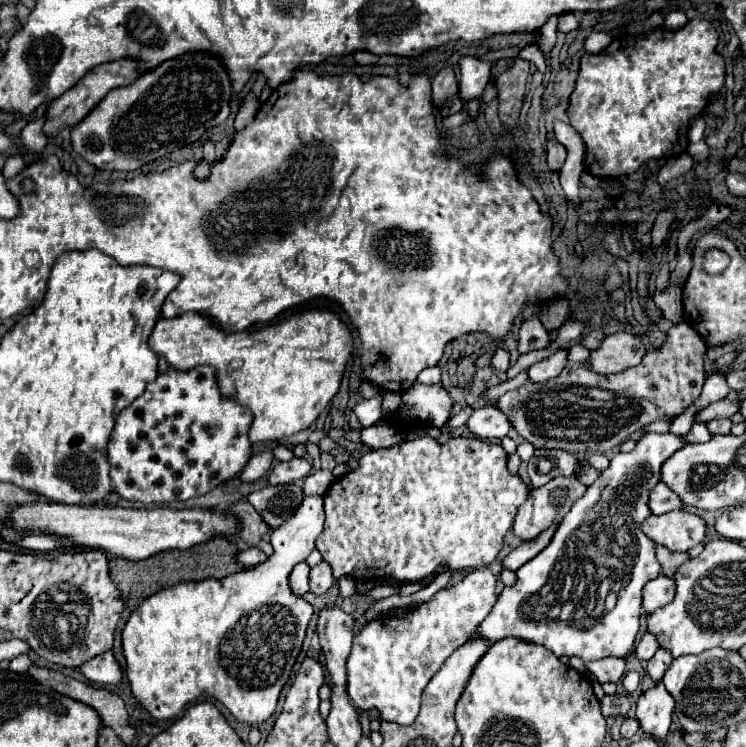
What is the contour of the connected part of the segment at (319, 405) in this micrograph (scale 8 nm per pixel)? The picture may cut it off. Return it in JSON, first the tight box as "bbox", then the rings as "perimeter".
{"bbox":[148,309,352,443],"perimeter":[[[304,309],[290,319],[266,325],[260,331],[242,331],[238,335],[222,335],[222,331],[218,331],[206,317],[198,313],[186,313],[174,319],[158,319],[148,339],[148,345],[158,357],[164,357],[168,365],[178,371],[190,371],[200,365],[214,367],[222,399],[232,399],[248,407],[254,415],[248,431],[250,441],[278,443],[296,435],[302,429],[308,429],[330,403],[340,387],[340,377],[352,351],[352,337],[344,323],[332,311],[324,309]]]}

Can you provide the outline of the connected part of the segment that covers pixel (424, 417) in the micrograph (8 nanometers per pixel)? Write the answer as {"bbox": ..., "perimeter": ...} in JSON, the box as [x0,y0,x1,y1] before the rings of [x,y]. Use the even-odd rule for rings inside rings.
{"bbox":[398,383,452,427],"perimeter":[[[414,383],[408,391],[402,393],[402,405],[398,417],[404,423],[416,419],[418,423],[442,427],[450,419],[450,409],[452,409],[452,397],[444,391],[442,385]],[[408,409],[412,409],[410,415]]]}

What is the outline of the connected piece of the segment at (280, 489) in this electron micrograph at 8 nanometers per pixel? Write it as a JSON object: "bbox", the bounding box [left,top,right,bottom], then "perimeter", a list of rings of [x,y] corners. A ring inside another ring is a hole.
{"bbox":[248,483,304,529],"perimeter":[[[300,483],[278,485],[278,487],[264,487],[248,495],[248,503],[258,509],[264,523],[270,529],[278,529],[290,515],[296,513],[298,505],[302,503],[304,493]]]}

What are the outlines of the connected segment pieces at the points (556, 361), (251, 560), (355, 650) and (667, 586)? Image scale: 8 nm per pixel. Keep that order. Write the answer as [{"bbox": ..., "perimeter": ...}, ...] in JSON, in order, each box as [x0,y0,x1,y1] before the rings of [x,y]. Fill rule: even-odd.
[{"bbox":[528,349,566,381],"perimeter":[[[560,349],[554,355],[550,355],[548,359],[544,359],[544,361],[540,361],[540,363],[530,367],[530,371],[528,371],[530,381],[548,381],[548,379],[554,379],[554,377],[560,375],[564,365],[566,365],[566,351]]]},{"bbox":[236,547,266,567],"perimeter":[[[248,547],[248,549],[236,553],[236,561],[238,561],[242,567],[254,567],[254,565],[262,563],[264,559],[266,559],[266,555],[264,555],[260,549],[256,549],[256,547]]]},{"bbox":[348,569,496,725],"perimeter":[[[474,569],[460,583],[438,591],[432,601],[420,605],[408,615],[384,615],[370,623],[366,623],[356,635],[352,643],[352,651],[348,655],[348,695],[350,701],[360,709],[378,709],[380,719],[394,721],[400,725],[414,723],[420,707],[420,695],[432,675],[440,669],[448,655],[452,655],[460,645],[466,643],[474,627],[490,613],[490,607],[496,599],[496,577],[490,569]]]},{"bbox":[642,575,674,615],"perimeter":[[[658,575],[656,579],[648,581],[642,589],[642,607],[646,615],[654,613],[658,607],[670,603],[674,599],[674,579],[666,579]]]}]

